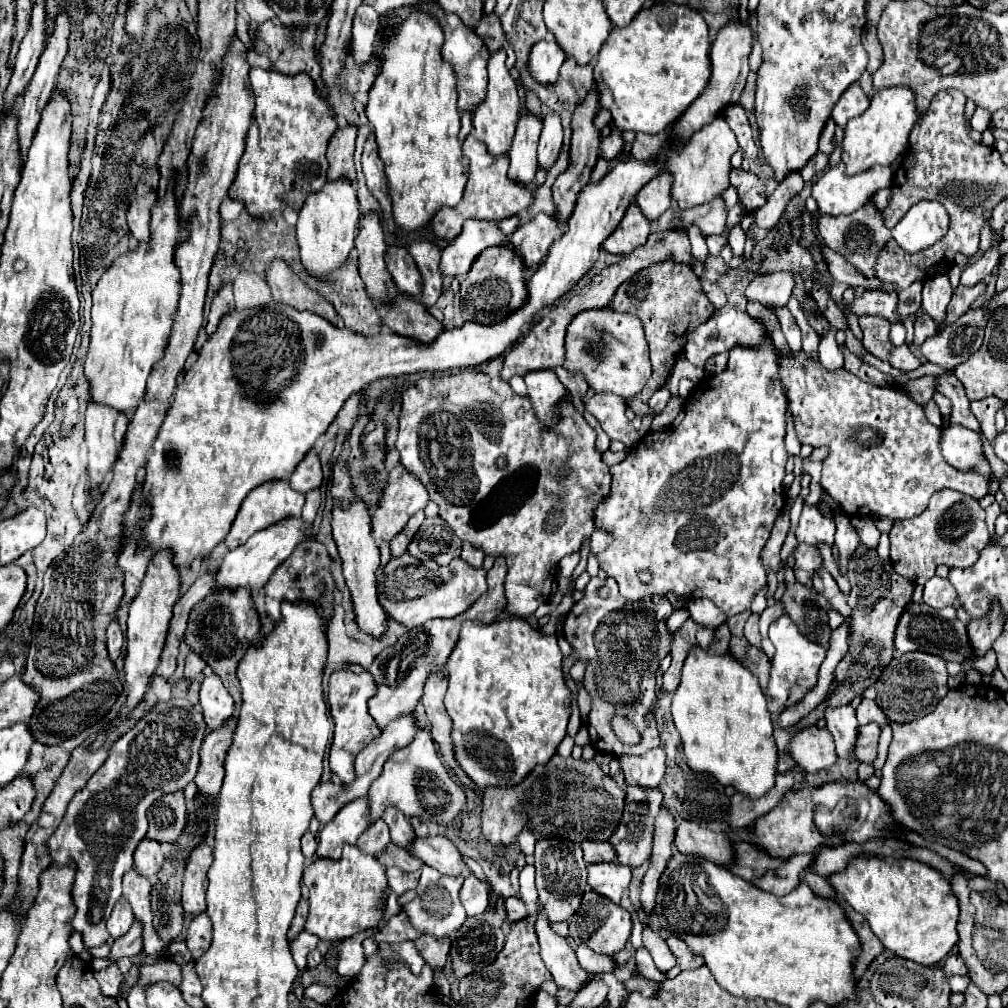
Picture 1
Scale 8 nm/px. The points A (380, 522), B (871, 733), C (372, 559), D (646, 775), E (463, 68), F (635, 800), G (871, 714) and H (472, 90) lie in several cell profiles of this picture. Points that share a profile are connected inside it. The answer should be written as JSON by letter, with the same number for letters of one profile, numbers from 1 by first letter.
{"A":1,"B":2,"C":3,"D":4,"E":5,"F":6,"G":7,"H":5}

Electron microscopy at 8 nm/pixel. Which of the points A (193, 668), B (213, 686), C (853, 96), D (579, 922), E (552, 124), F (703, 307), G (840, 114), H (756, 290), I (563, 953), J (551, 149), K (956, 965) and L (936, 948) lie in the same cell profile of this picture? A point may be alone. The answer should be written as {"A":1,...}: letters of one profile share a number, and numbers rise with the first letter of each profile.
{"A":1,"B":2,"C":3,"D":4,"E":5,"F":6,"G":3,"H":7,"I":8,"J":5,"K":9,"L":10}

